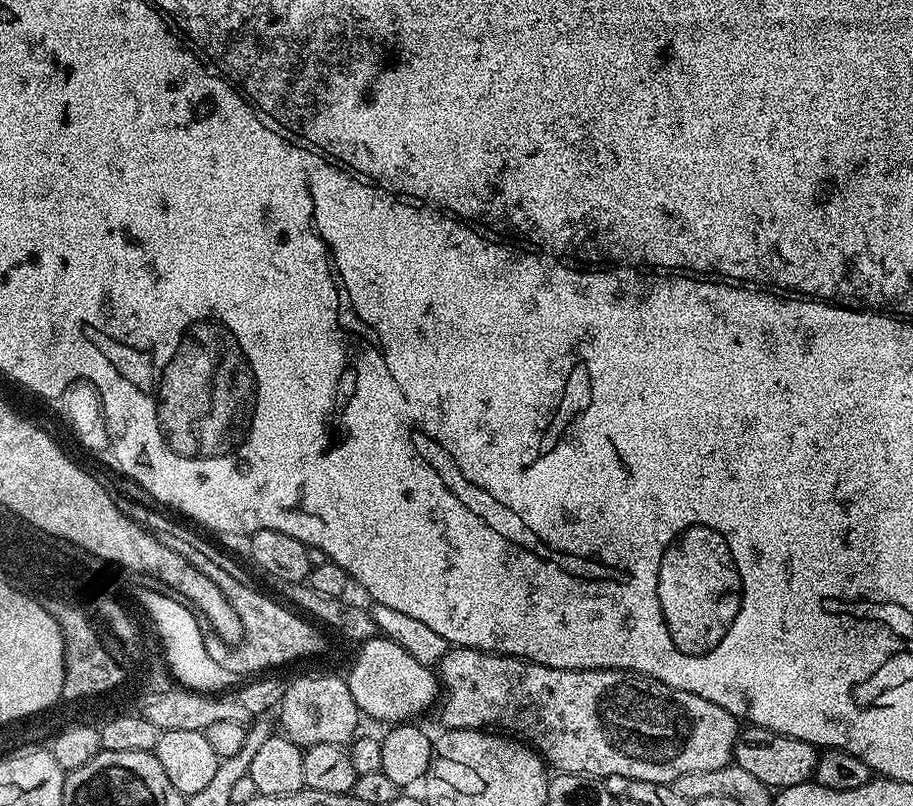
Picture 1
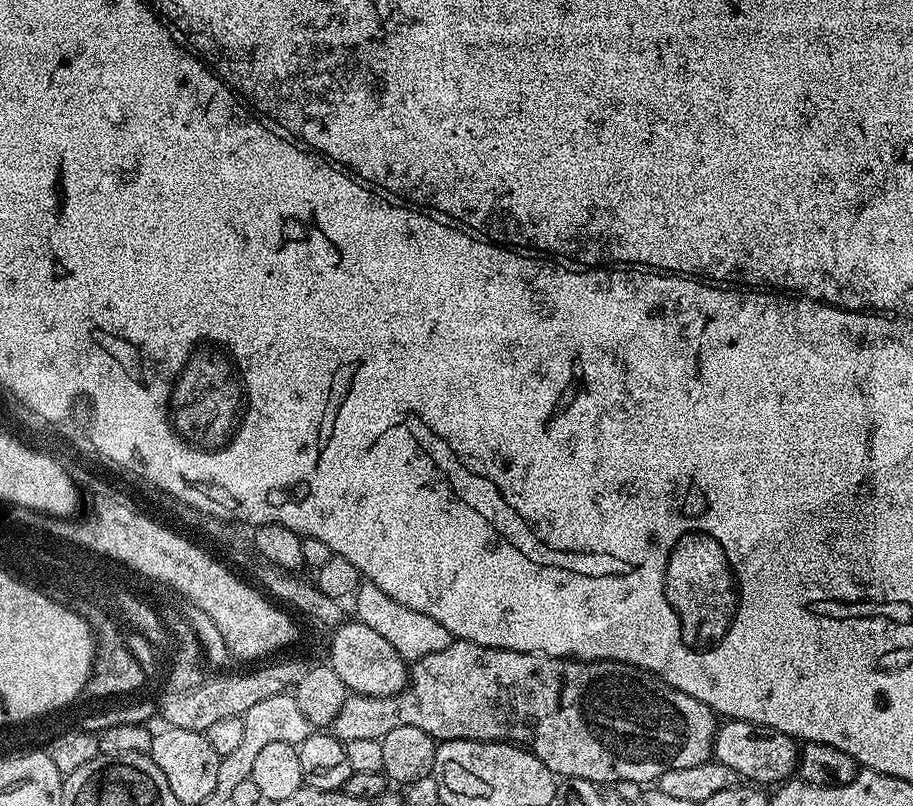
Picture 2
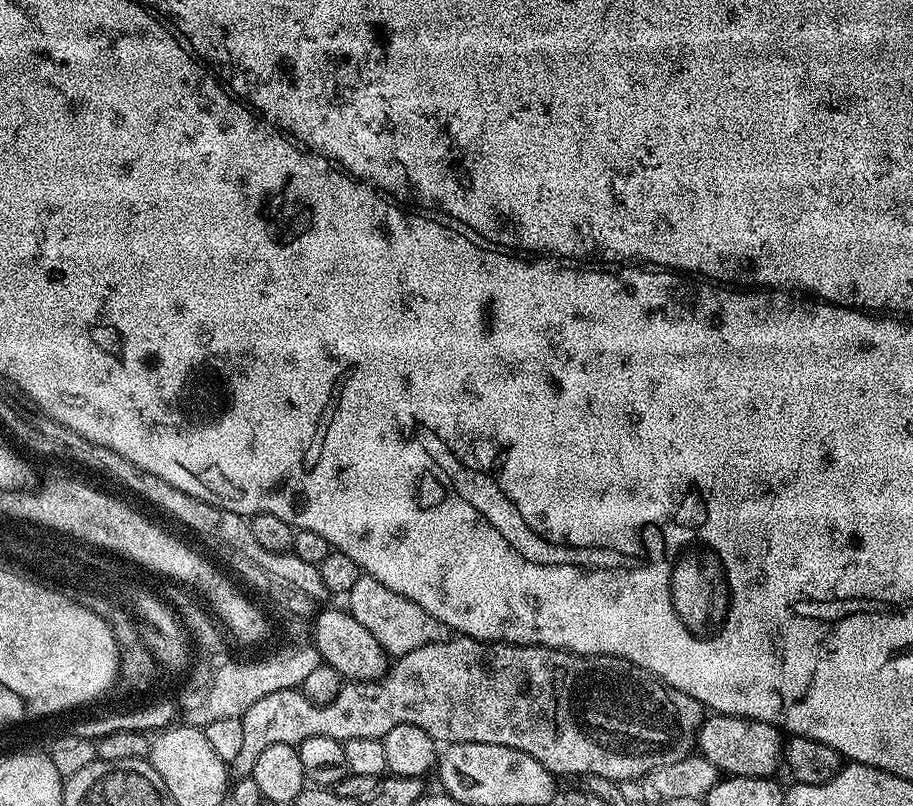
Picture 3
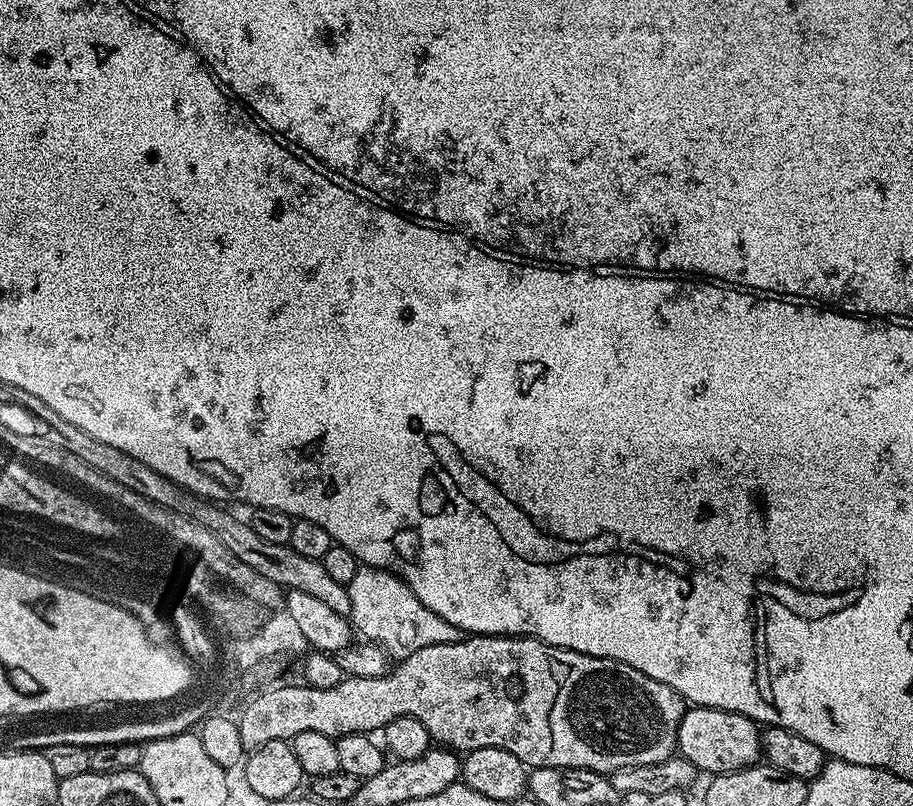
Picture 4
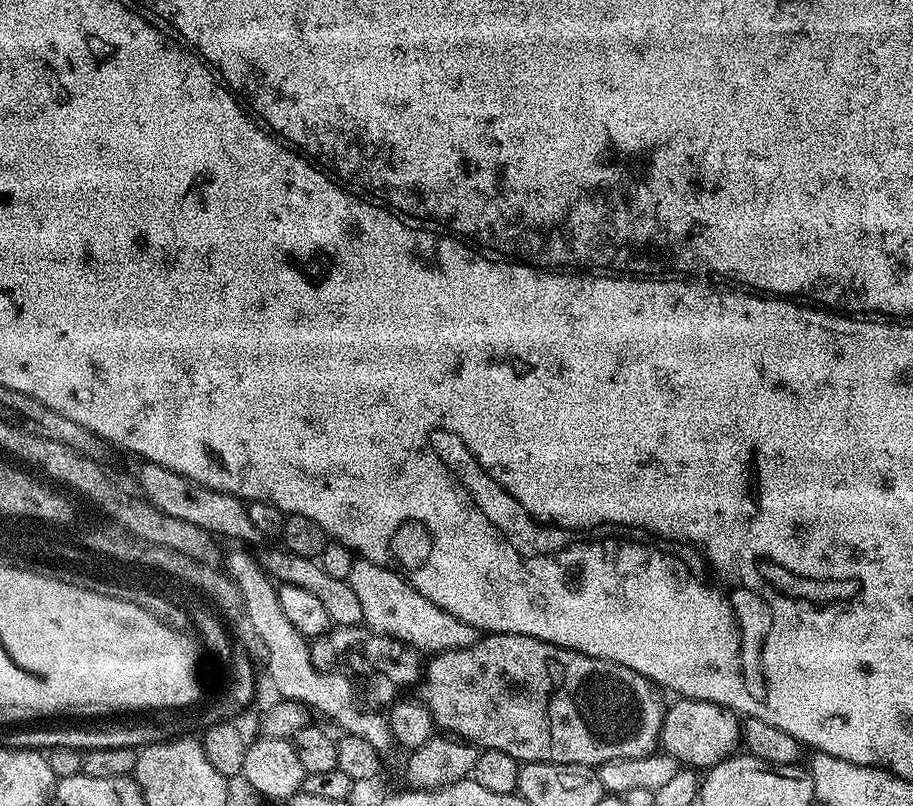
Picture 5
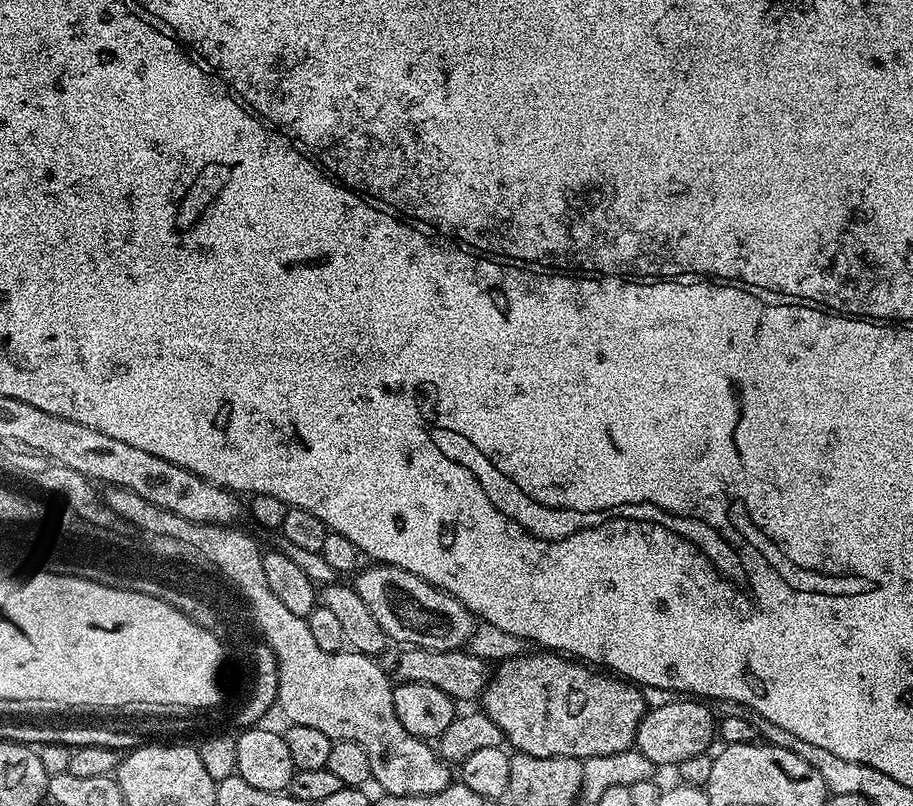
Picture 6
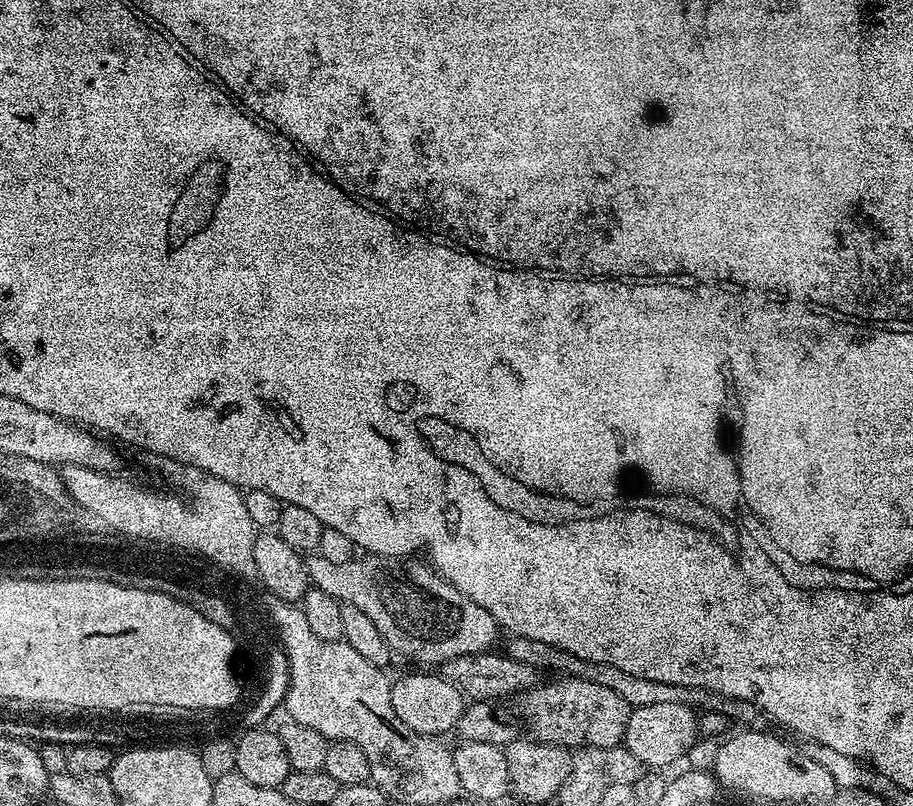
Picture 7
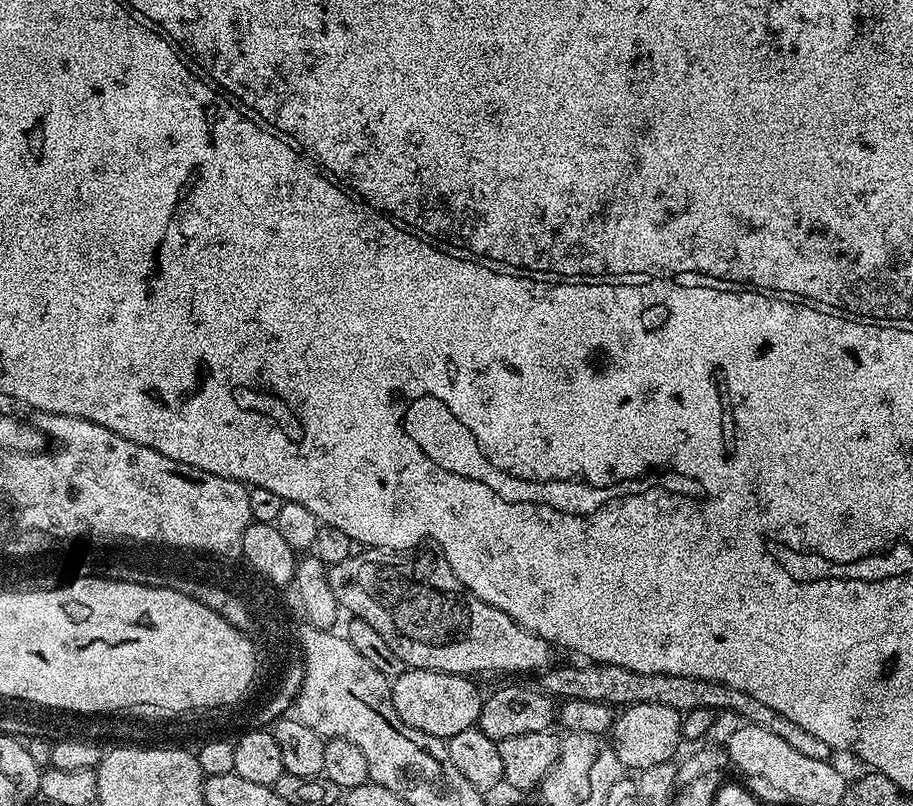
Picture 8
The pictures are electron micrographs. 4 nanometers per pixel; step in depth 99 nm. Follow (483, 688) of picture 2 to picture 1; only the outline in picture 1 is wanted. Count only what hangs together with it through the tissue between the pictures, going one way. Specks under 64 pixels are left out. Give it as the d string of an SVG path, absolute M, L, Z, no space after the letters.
M452 646L449 647L438 665L438 683L442 689L442 699L439 701L438 709L440 708L440 720L444 723L445 729L499 730L501 733L523 738L535 751L540 753L545 765L556 772L569 772L593 778L601 778L608 774L622 774L629 780L675 785L676 780L682 778L682 774L695 774L698 770L722 770L722 766L731 764L734 760L738 735L738 721L735 716L722 710L722 706L714 706L714 702L706 702L706 698L698 698L698 694L671 688L654 678L641 676L638 672L630 672L622 668L562 670L554 666L535 664L533 660L521 660L518 656L497 656L494 652L483 652L477 648Z

